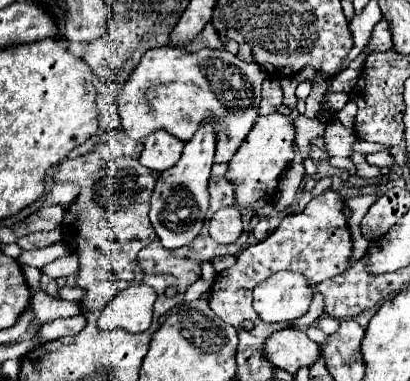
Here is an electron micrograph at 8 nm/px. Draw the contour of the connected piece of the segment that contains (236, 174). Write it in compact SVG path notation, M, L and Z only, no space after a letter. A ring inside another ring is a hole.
M274 111L270 115L260 115L256 119L252 131L234 153L226 171L226 179L234 181L236 185L236 203L240 207L260 209L274 199L280 175L290 167L296 155L294 135L296 135L296 127L288 115Z

